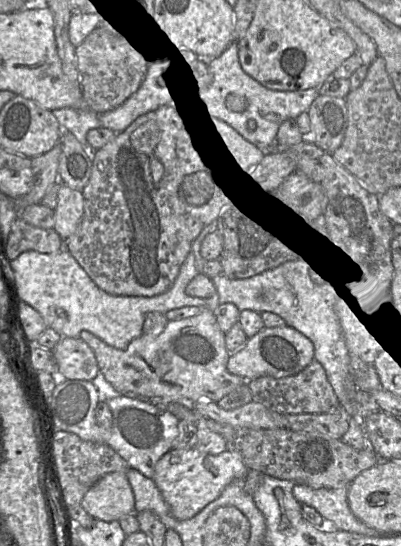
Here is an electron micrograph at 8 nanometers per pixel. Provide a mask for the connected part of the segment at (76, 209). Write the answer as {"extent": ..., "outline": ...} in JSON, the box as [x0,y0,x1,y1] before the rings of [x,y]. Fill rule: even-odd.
{"extent":[54,183,84,241],"outline":[[[61,183],[54,209],[54,227],[62,241],[77,230],[84,214],[84,197],[81,191]]]}

